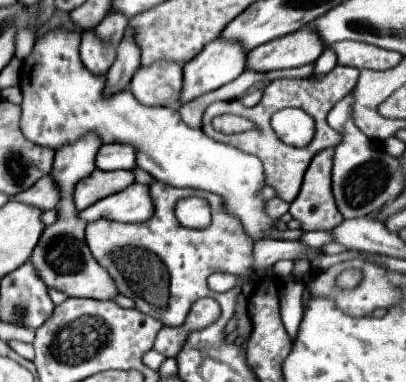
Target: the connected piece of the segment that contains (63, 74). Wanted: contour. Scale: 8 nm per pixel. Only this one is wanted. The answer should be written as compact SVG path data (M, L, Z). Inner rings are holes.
M54 29L36 41L34 51L24 61L20 79L24 95L20 129L26 139L42 147L60 149L78 141L84 133L94 131L104 143L130 143L138 149L136 165L148 171L156 181L172 187L204 189L222 197L226 213L242 223L252 243L264 239L266 231L276 229L276 221L268 217L266 201L260 197L260 191L266 187L266 177L258 157L212 141L202 129L184 125L180 113L172 107L140 105L130 89L104 97L104 77L88 73L80 61L78 47L80 35L76 31Z

